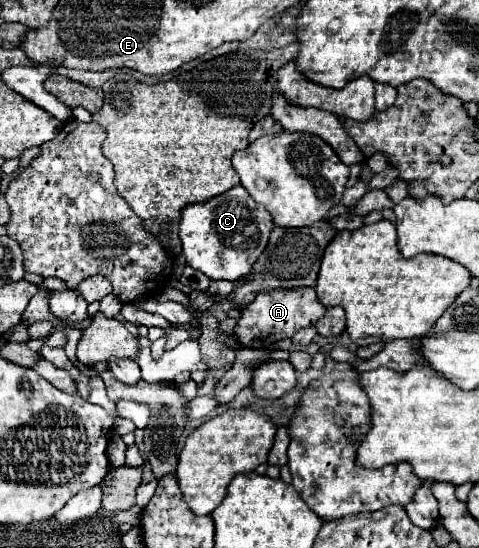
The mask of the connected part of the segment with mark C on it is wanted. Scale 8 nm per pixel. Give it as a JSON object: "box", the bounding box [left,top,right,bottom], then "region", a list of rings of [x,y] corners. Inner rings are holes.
{"box":[179,185,273,281],"region":[[[237,185],[205,203],[185,207],[181,211],[179,235],[183,255],[193,269],[205,273],[209,279],[235,281],[251,271],[253,263],[263,253],[273,227],[269,211],[255,203],[251,195]]]}

